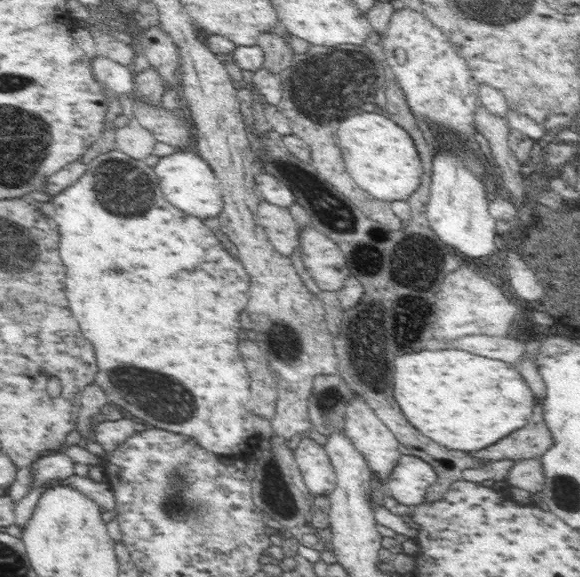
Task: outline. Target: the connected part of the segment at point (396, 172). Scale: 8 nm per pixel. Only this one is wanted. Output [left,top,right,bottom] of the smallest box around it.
[337,111,423,205]

